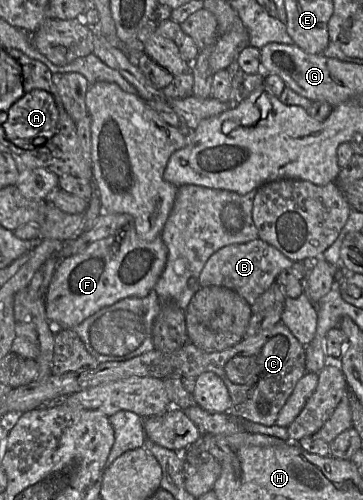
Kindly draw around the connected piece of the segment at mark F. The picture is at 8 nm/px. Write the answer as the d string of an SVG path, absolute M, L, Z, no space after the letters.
M117 214L112 234L90 244L83 251L59 260L52 280L45 293L45 313L51 325L71 329L100 309L124 298L143 298L154 289L167 261L167 248L161 236L152 241L141 239L135 229L134 219L129 214Z

